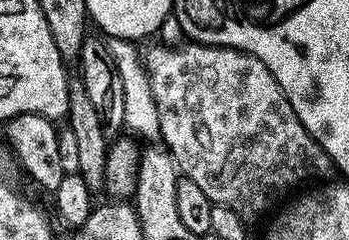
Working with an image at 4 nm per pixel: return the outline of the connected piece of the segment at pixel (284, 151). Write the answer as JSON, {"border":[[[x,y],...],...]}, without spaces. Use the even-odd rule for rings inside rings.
{"border":[[[194,41],[184,42],[184,47],[151,47],[142,56],[144,67],[147,68],[149,77],[149,89],[153,89],[153,101],[157,101],[157,117],[159,118],[159,134],[162,146],[166,147],[175,159],[175,166],[186,178],[192,179],[197,186],[203,190],[205,197],[216,207],[228,207],[237,214],[250,217],[259,215],[267,207],[271,195],[278,191],[287,191],[294,183],[299,183],[302,179],[323,179],[327,181],[332,178],[333,164],[331,158],[321,149],[321,145],[301,125],[293,105],[285,97],[281,85],[269,73],[269,69],[257,57],[246,55],[243,51],[234,51],[232,47],[210,47],[208,43],[196,43]]]}

